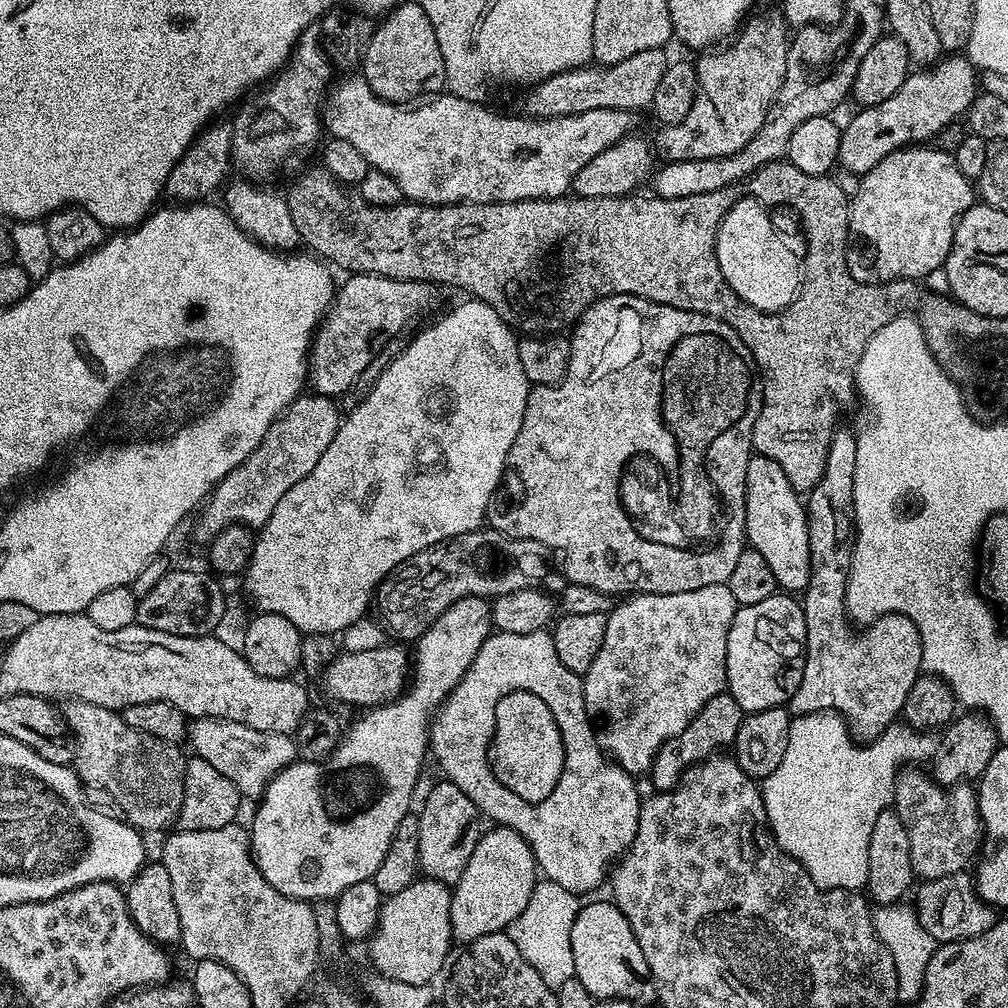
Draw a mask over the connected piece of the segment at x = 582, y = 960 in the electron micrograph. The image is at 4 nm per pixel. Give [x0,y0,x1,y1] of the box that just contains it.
[571,900,657,1006]

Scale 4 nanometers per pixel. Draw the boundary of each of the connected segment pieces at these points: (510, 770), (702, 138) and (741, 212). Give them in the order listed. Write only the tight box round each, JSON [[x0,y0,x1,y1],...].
[[490,690,564,804],[654,7,790,161],[716,196,807,312]]

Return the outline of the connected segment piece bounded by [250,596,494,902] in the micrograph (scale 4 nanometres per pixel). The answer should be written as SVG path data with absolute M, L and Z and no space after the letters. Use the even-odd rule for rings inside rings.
M467 596L449 604L448 609L415 641L410 683L395 700L369 707L349 728L347 725L327 760L297 759L268 783L257 803L260 805L252 820L250 839L252 859L276 890L295 900L328 902L350 890L350 886L357 882L372 879L378 866L382 866L382 858L386 858L386 850L390 850L390 838L394 838L398 822L409 815L411 808L408 807L424 768L424 755L427 757L430 752L432 717L454 686L458 686L462 674L470 670L470 662L474 662L478 650L482 650L482 642L486 642L493 631L492 606L485 597Z

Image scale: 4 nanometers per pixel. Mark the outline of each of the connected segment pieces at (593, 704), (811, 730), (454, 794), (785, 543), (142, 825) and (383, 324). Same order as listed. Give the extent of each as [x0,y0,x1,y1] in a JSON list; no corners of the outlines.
[[582,584,737,774],[762,710,924,890],[418,778,482,886],[746,454,810,594],[62,699,186,833],[308,274,433,398]]

